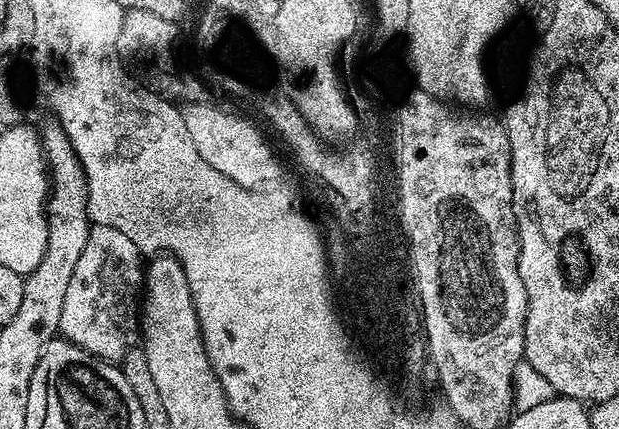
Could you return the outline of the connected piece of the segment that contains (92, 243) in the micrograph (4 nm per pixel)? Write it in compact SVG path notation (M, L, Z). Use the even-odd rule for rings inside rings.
M112 225L91 226L88 245L84 245L84 253L80 253L80 261L76 261L76 269L72 269L72 281L68 281L68 293L64 297L64 309L60 313L60 325L58 326L61 338L68 340L70 343L75 343L80 349L84 349L90 355L95 355L97 359L102 359L106 363L121 364L122 359L135 347L140 339L140 300L143 295L144 256L138 250L137 245L125 233L120 233L120 229L112 229Z

